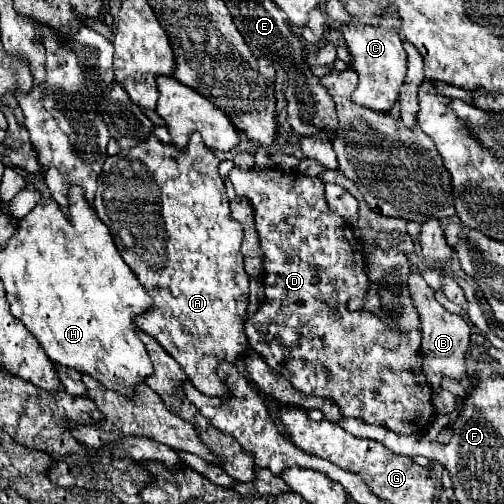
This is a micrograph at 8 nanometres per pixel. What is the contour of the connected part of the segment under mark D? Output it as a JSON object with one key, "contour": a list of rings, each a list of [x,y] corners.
{"contour":[[[233,168],[229,172],[229,180],[233,182],[235,186],[235,192],[237,196],[245,198],[253,210],[255,210],[255,224],[257,224],[257,234],[259,234],[259,242],[261,242],[261,248],[263,248],[263,286],[265,286],[265,300],[261,304],[261,308],[245,322],[245,334],[247,334],[247,340],[251,344],[251,348],[275,370],[279,372],[281,376],[285,376],[299,392],[303,394],[313,394],[313,396],[323,396],[323,398],[329,398],[333,400],[343,416],[355,416],[355,418],[363,418],[365,422],[369,424],[379,424],[379,426],[385,426],[397,434],[423,434],[431,416],[435,414],[433,410],[433,404],[431,404],[431,388],[427,384],[425,374],[423,374],[423,357],[419,348],[421,348],[421,330],[413,330],[409,334],[399,334],[391,328],[387,328],[383,322],[379,324],[379,318],[377,316],[371,316],[369,312],[365,312],[363,308],[359,310],[353,310],[349,306],[349,300],[363,300],[365,298],[365,292],[369,288],[369,280],[367,280],[367,274],[363,270],[363,248],[361,244],[355,240],[353,236],[353,230],[351,226],[341,218],[337,216],[335,212],[331,212],[327,208],[327,202],[325,202],[325,182],[321,178],[309,178],[309,176],[303,176],[299,172],[285,172],[281,168],[265,168],[265,170],[243,170],[243,168]]]}

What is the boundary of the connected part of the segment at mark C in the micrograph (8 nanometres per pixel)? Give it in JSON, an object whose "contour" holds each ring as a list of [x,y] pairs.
{"contour":[[[393,4],[385,12],[381,12],[377,26],[361,24],[359,20],[351,18],[351,22],[343,24],[341,32],[349,52],[353,54],[351,68],[359,74],[359,84],[353,92],[353,102],[369,106],[371,110],[391,110],[407,72],[407,54],[401,46],[399,22]]]}

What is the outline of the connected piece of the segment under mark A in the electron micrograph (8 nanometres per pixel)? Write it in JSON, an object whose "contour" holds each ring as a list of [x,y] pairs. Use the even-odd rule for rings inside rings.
{"contour":[[[197,132],[191,134],[185,150],[177,150],[171,144],[167,146],[151,136],[107,158],[93,198],[93,208],[111,230],[121,258],[153,298],[153,310],[137,316],[135,324],[181,364],[193,386],[205,396],[227,396],[227,388],[215,368],[225,358],[233,362],[237,356],[243,356],[247,348],[243,318],[247,310],[249,276],[243,270],[243,254],[239,250],[243,226],[229,216],[229,198],[217,170],[219,158],[213,150],[205,148]]]}

